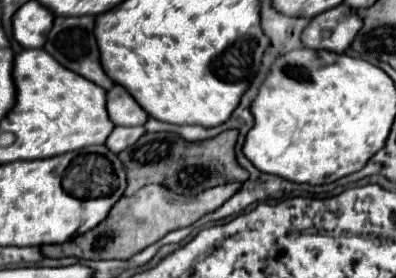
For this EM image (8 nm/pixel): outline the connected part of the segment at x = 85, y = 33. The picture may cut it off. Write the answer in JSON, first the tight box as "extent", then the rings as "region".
{"extent":[44,16,114,90],"region":[[[58,16],[48,34],[44,50],[50,52],[62,66],[70,68],[72,72],[78,72],[80,76],[86,76],[90,82],[102,86],[104,90],[110,90],[114,82],[110,80],[110,76],[106,76],[100,64],[100,50],[94,36],[94,26],[96,26],[96,16],[70,16],[70,18]]]}

